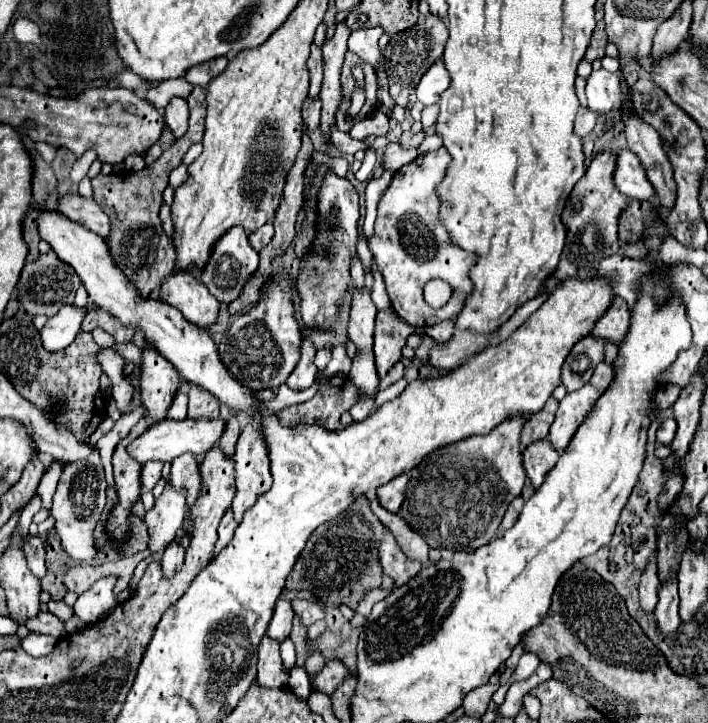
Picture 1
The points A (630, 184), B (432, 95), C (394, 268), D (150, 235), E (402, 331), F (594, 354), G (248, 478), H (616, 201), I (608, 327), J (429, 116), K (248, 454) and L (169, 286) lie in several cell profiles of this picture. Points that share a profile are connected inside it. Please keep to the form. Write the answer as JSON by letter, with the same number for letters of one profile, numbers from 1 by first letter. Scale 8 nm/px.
{"A":1,"B":2,"C":3,"D":4,"E":5,"F":6,"G":7,"H":8,"I":9,"J":10,"K":7,"L":11}

